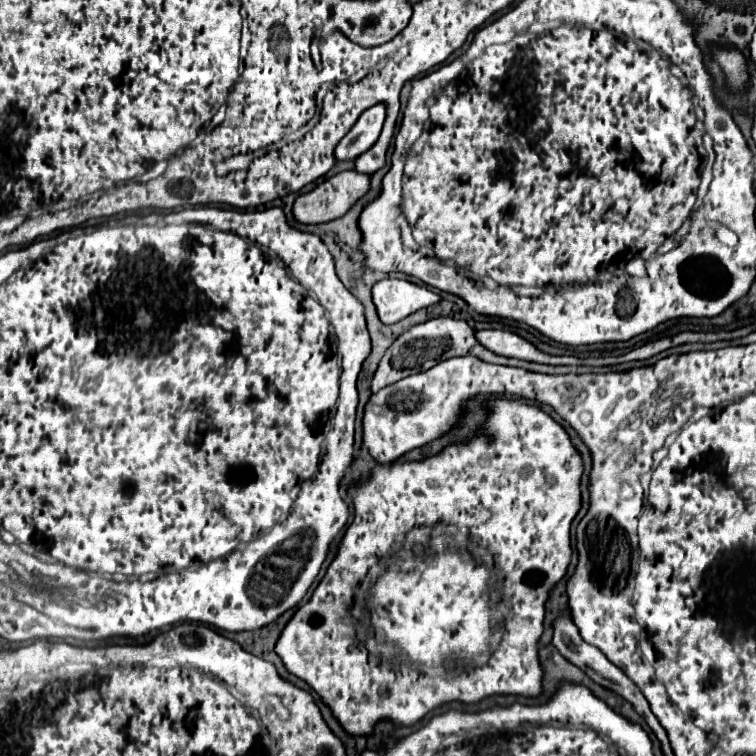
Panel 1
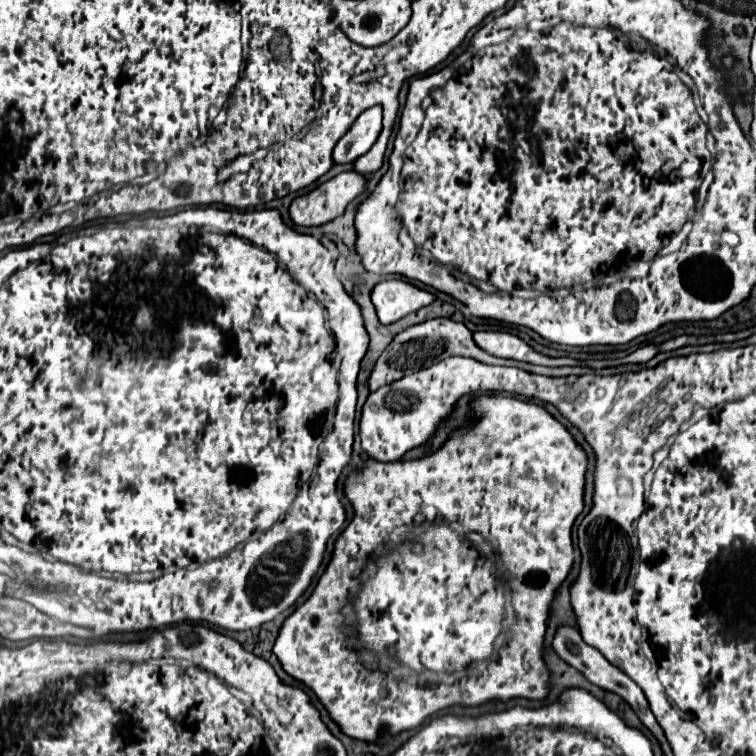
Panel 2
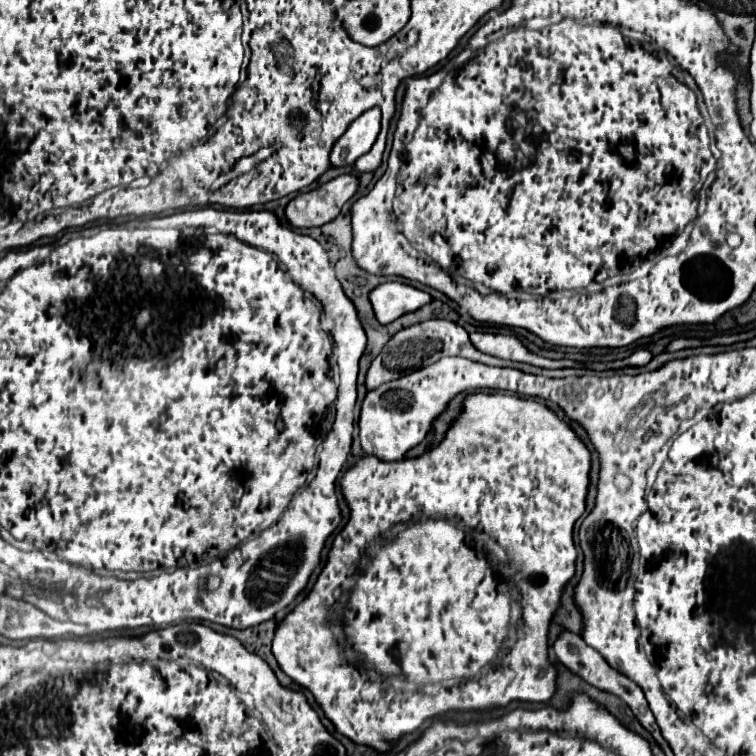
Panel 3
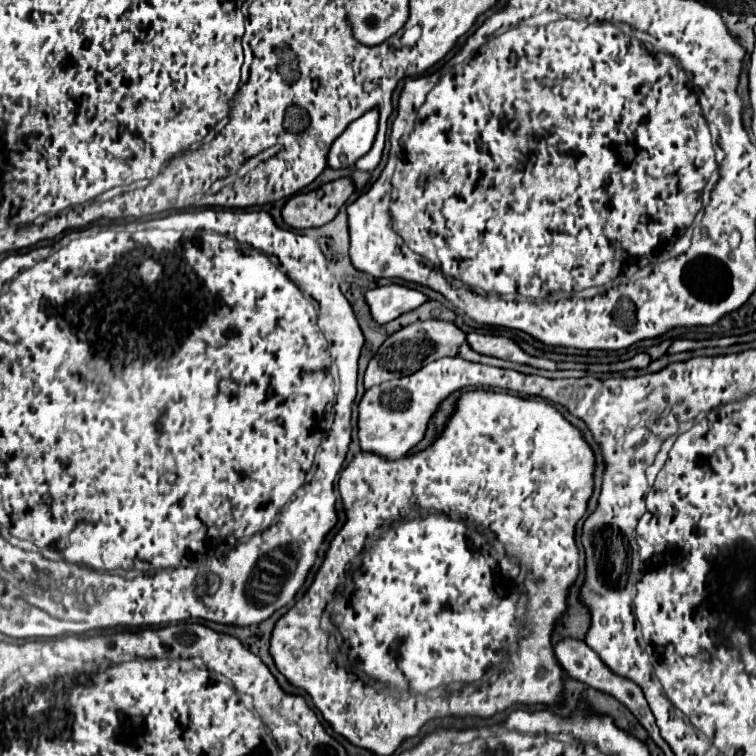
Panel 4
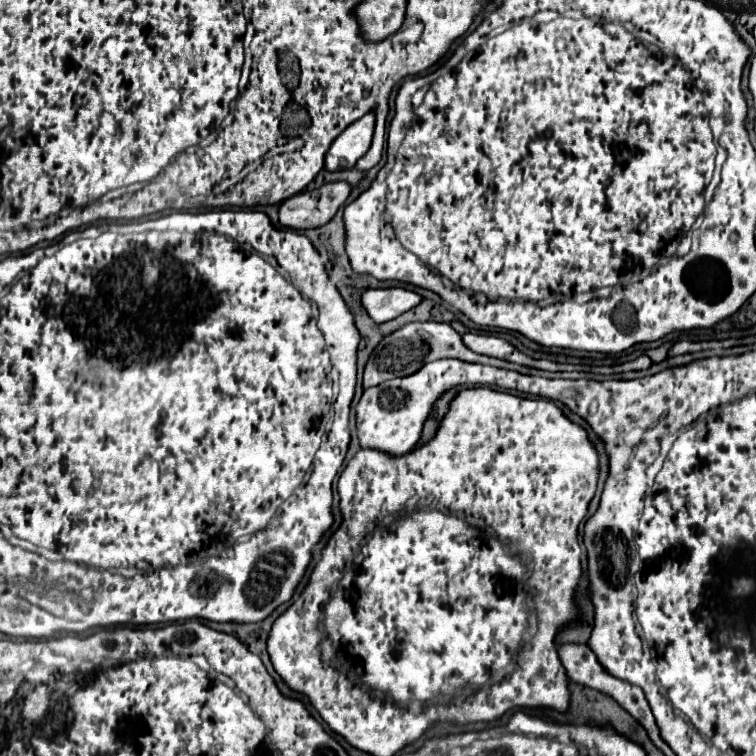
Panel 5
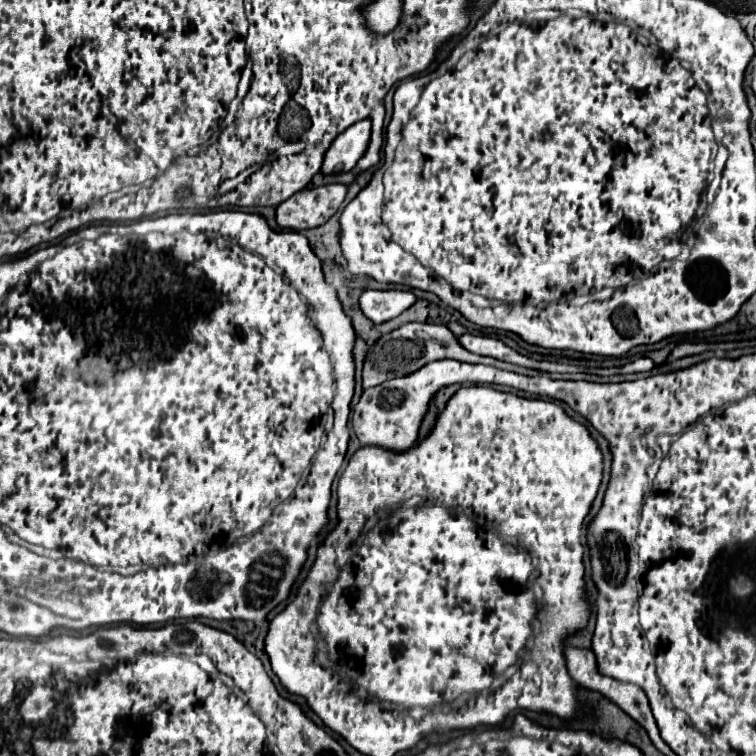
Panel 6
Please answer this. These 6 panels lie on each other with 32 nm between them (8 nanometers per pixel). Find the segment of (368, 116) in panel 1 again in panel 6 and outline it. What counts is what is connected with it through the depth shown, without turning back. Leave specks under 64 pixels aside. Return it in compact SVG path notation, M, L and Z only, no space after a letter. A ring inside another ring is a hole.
M368 118L352 124L346 128L328 148L322 164L324 174L332 172L348 172L356 166L356 162L362 158L370 144L372 134L372 122Z

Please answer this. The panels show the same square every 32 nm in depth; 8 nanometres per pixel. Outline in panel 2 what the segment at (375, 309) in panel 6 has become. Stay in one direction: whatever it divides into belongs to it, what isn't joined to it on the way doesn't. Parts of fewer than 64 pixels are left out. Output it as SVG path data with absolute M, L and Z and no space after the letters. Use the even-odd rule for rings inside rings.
M382 280L372 290L372 302L376 306L376 314L382 324L392 324L428 304L432 304L436 296L428 290L422 290L406 280Z

